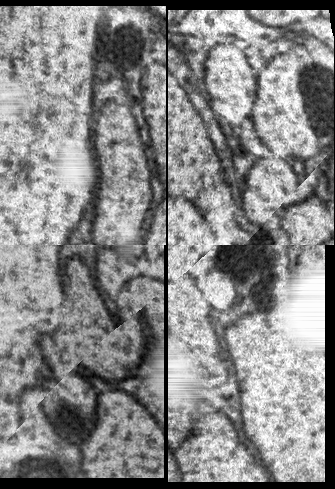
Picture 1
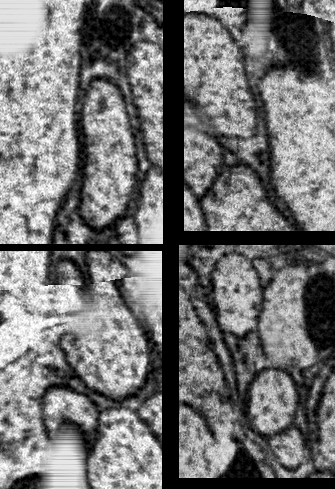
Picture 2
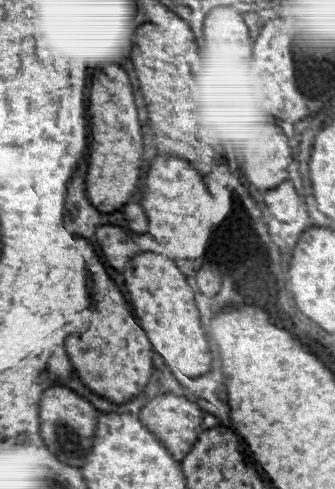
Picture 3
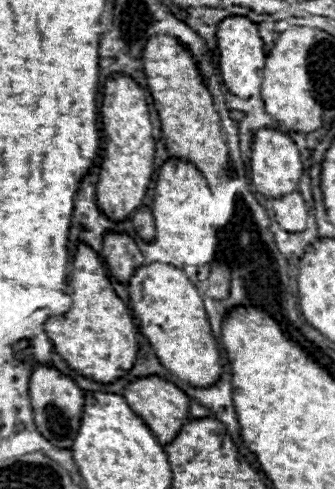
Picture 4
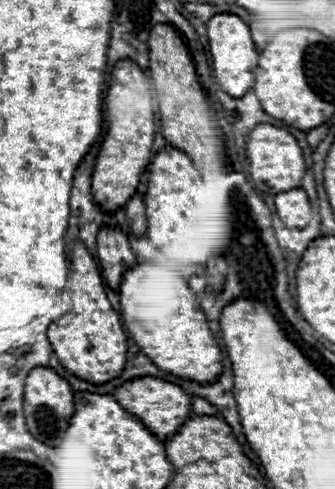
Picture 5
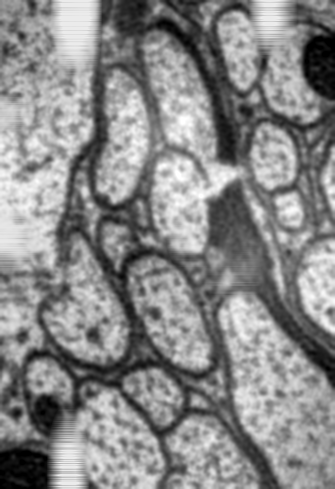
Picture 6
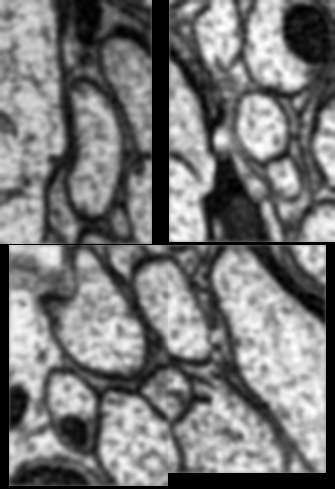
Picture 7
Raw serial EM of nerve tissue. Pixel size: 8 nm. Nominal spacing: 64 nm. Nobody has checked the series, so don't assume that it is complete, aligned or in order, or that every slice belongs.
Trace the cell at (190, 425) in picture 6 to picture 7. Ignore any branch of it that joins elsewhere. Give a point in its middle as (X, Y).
(230, 456)

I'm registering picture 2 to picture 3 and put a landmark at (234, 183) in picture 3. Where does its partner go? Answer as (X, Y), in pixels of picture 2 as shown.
(237, 425)

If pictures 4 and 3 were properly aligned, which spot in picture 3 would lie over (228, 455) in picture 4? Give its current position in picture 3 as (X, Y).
(239, 461)

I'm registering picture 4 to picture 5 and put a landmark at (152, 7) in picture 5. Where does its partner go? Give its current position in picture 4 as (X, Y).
(145, 15)

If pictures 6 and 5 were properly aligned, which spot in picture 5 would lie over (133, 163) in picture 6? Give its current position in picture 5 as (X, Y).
(133, 153)

